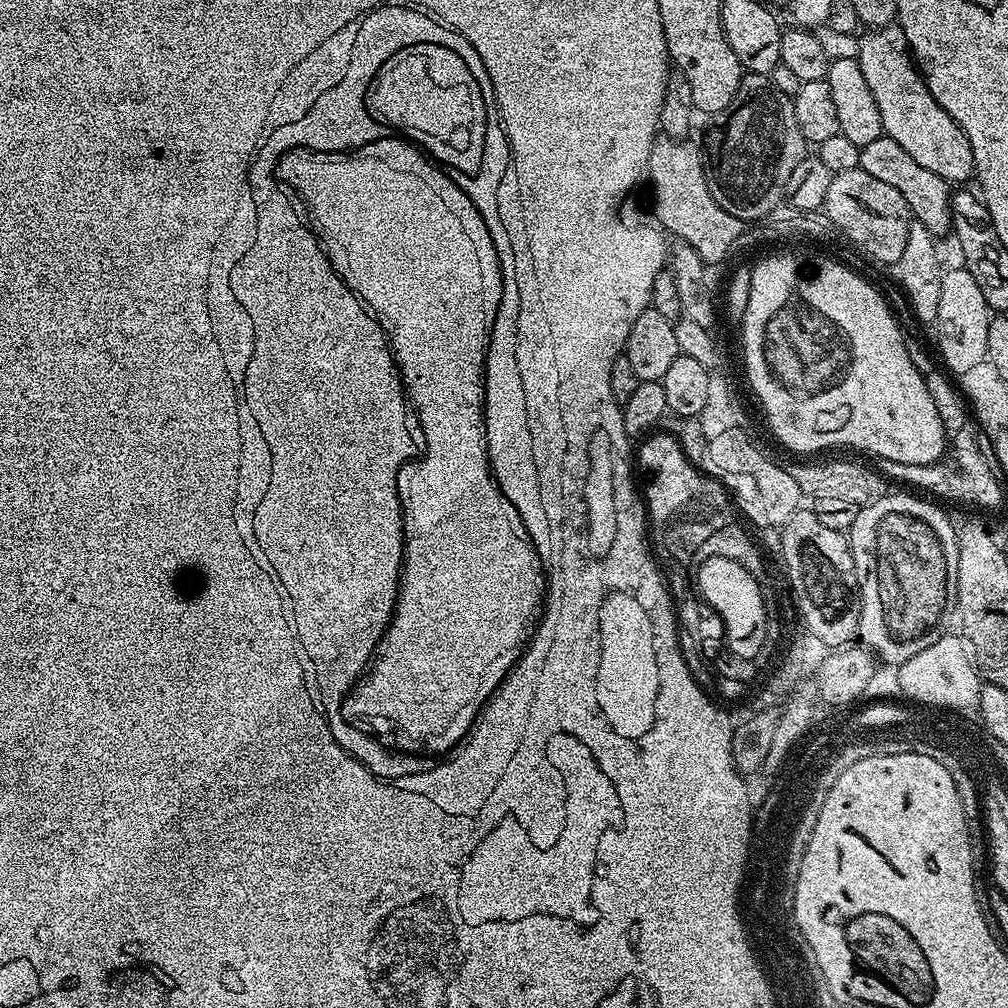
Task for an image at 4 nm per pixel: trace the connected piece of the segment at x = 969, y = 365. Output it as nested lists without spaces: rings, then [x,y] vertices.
[[[963,266],[949,267],[942,278],[942,294],[938,297],[938,314],[934,325],[936,344],[940,347],[939,359],[949,373],[972,374],[979,369],[976,367],[980,363],[985,363],[992,318],[986,297],[978,287],[978,282],[974,282],[974,274],[970,274]]]

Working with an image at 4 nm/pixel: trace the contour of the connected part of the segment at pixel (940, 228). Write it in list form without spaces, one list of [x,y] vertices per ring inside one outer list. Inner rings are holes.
[[[879,136],[874,138],[874,142],[866,142],[866,146],[860,148],[860,167],[866,170],[874,178],[886,182],[886,186],[894,186],[902,198],[906,198],[906,206],[912,211],[915,223],[926,226],[934,238],[949,235],[952,226],[952,193],[950,184],[934,174],[931,170],[926,170],[894,138],[889,136]]]

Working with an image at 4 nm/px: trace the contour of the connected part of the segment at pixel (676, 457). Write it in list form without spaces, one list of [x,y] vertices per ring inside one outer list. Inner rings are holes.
[[[649,435],[643,441],[645,444],[638,448],[638,472],[644,475],[642,499],[650,517],[651,543],[657,549],[660,547],[661,553],[667,557],[672,552],[684,552],[684,512],[688,512],[688,500],[729,500],[730,496],[718,481],[707,476],[707,471],[689,462],[675,437],[656,435]],[[676,520],[680,520],[680,532],[672,532],[672,528],[676,528]],[[664,528],[668,528],[668,532],[664,532]]]

